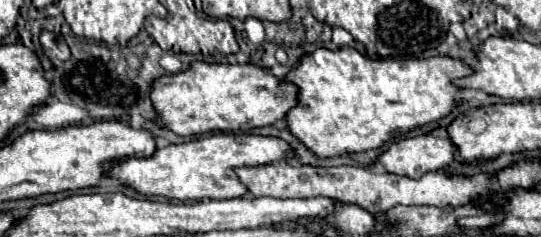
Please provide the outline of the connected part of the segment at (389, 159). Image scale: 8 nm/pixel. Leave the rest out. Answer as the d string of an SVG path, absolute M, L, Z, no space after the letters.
M420 135L390 145L378 163L388 173L420 179L424 173L446 169L456 157L458 149L448 135Z

